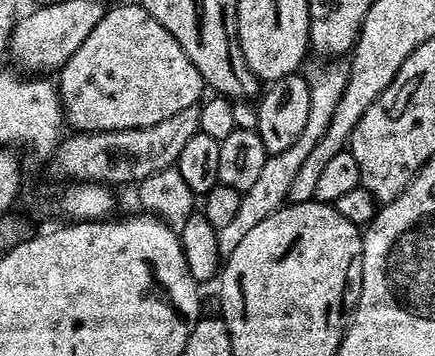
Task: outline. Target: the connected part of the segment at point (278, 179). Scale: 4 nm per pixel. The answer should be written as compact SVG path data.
M338 60L331 62L334 62L331 66L320 67L315 72L314 78L309 79L308 121L304 124L304 132L300 132L300 136L296 136L296 140L287 150L267 157L256 184L252 184L252 188L248 188L243 193L236 217L223 230L218 231L219 251L234 250L236 244L240 244L240 240L244 240L244 235L252 232L252 228L256 228L256 224L260 224L260 220L272 216L272 212L276 212L287 201L289 188L292 180L295 179L296 172L303 165L303 161L307 159L308 152L312 150L316 140L320 140L320 136L324 136L324 132L332 120L332 112L336 112L336 104L340 104L340 96L344 96L347 67L343 63L341 66Z

